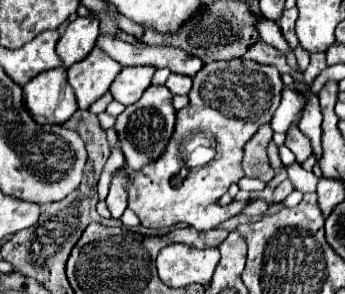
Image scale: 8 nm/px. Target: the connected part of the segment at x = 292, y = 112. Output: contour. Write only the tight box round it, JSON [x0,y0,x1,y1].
[271,88,307,134]

